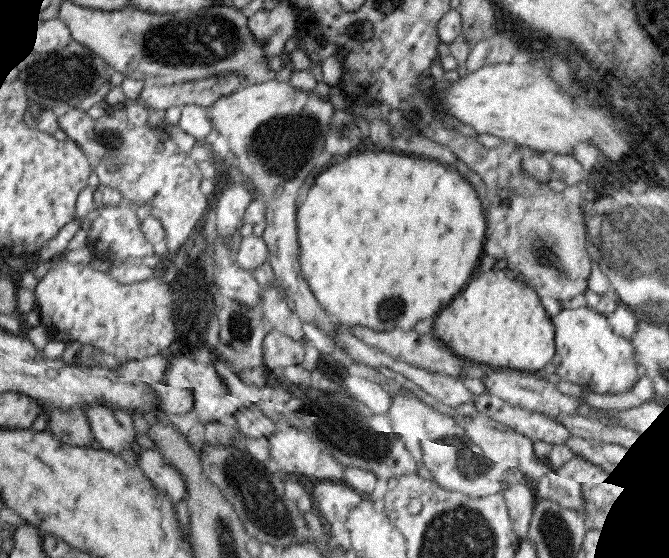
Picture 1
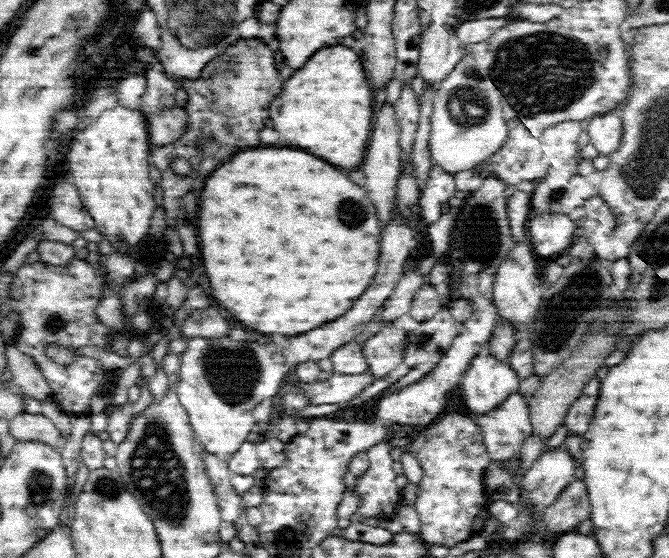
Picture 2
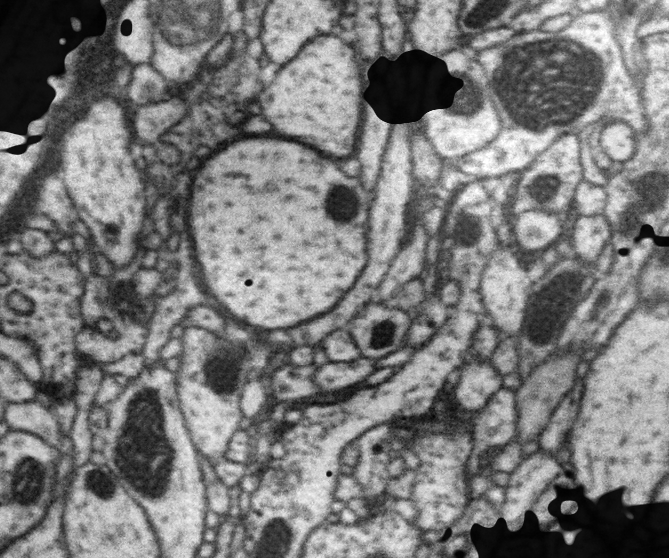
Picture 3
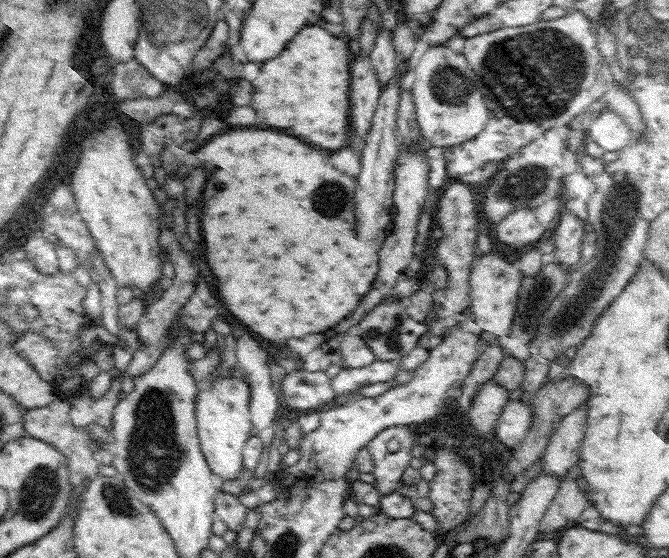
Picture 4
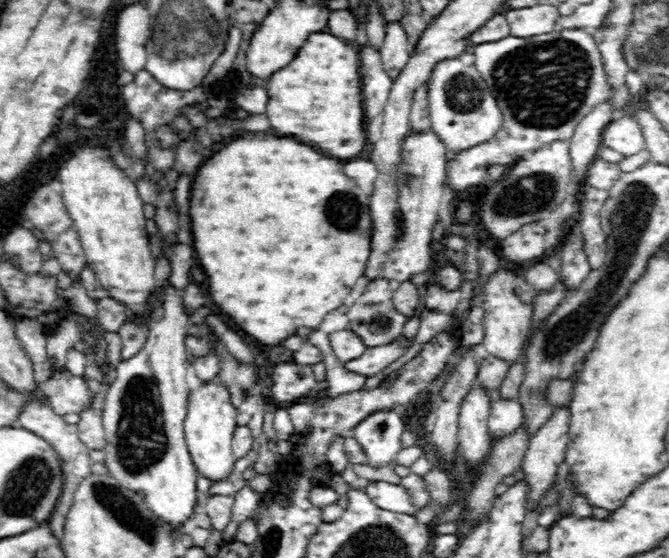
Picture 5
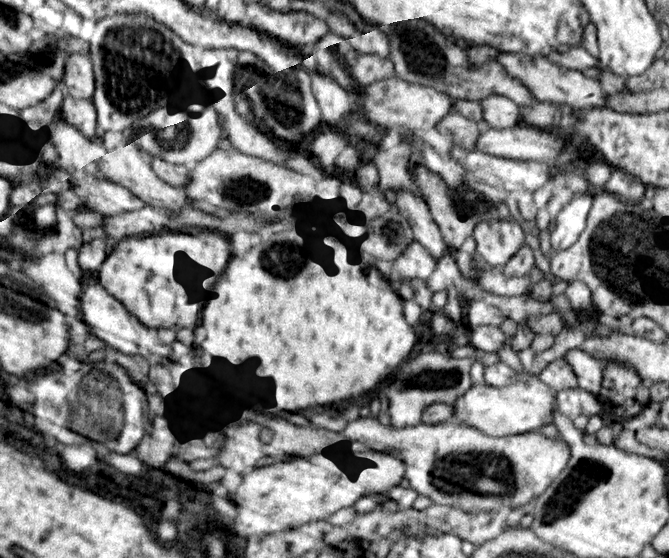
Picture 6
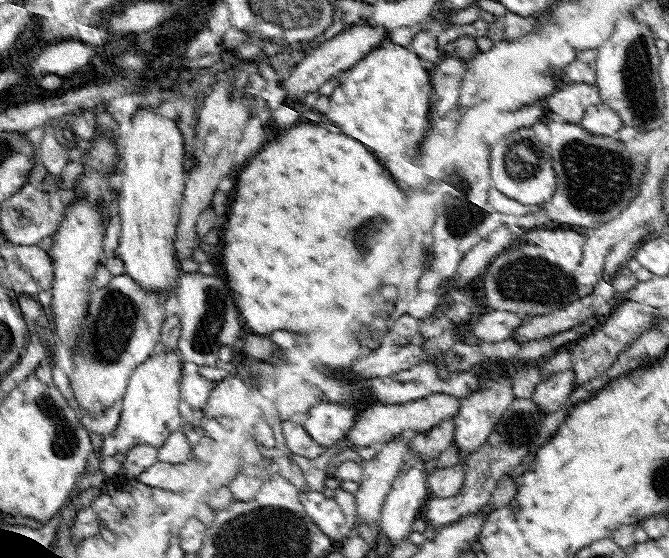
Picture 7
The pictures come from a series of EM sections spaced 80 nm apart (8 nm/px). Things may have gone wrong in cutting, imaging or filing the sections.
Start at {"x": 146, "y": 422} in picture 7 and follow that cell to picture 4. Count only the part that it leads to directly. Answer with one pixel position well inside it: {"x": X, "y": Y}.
{"x": 224, "y": 419}

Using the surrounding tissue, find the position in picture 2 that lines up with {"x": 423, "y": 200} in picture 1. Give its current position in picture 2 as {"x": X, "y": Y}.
{"x": 237, "y": 220}

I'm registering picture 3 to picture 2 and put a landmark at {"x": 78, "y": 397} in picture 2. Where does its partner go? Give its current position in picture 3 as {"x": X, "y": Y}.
{"x": 69, "y": 387}

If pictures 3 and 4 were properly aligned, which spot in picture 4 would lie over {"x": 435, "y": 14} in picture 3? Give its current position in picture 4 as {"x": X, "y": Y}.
{"x": 423, "y": 6}

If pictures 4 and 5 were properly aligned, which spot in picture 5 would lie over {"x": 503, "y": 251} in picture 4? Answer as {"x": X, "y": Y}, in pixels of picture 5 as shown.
{"x": 515, "y": 259}

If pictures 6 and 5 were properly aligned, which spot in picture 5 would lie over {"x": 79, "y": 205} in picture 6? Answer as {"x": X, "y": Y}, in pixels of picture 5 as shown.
{"x": 385, "y": 7}

